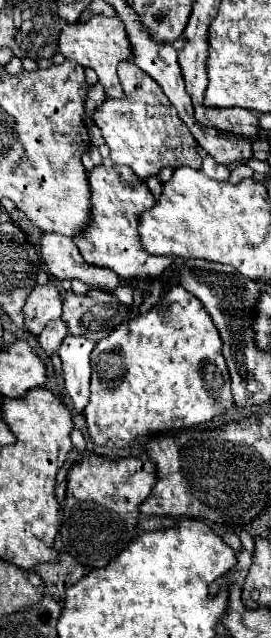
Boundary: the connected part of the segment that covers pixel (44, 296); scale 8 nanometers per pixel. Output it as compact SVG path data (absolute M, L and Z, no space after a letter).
M53 283L37 285L27 297L27 303L23 307L25 327L31 333L39 335L49 321L61 317L61 305L63 305L61 293Z

